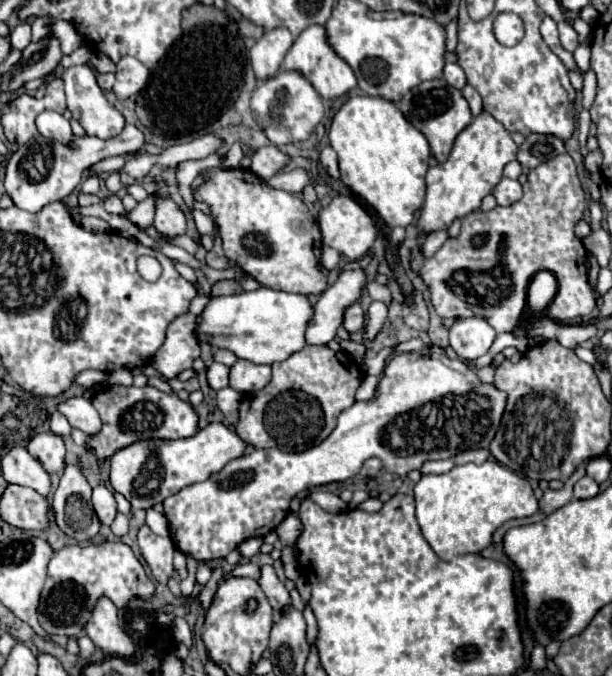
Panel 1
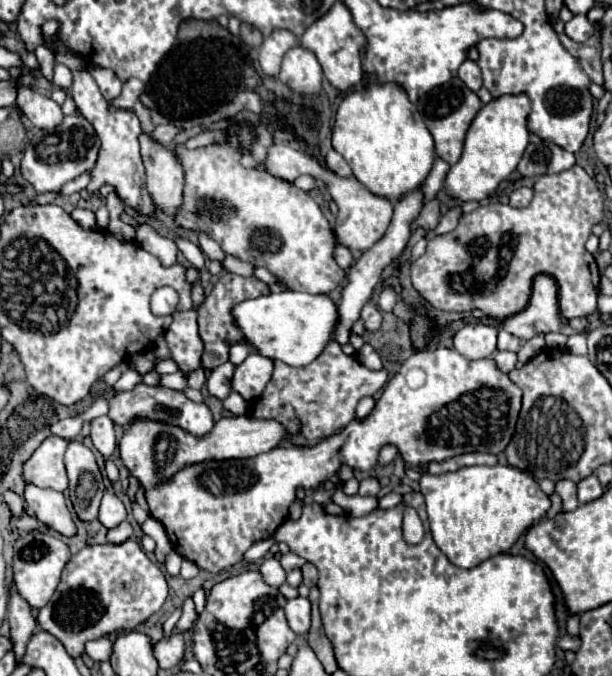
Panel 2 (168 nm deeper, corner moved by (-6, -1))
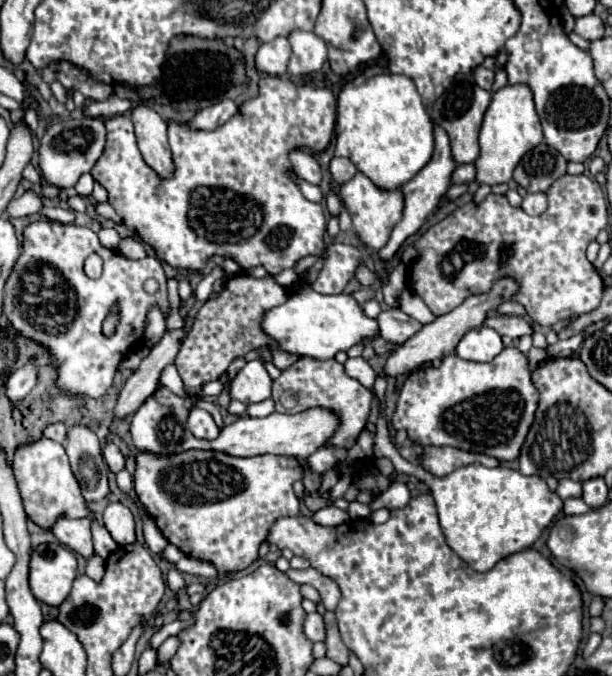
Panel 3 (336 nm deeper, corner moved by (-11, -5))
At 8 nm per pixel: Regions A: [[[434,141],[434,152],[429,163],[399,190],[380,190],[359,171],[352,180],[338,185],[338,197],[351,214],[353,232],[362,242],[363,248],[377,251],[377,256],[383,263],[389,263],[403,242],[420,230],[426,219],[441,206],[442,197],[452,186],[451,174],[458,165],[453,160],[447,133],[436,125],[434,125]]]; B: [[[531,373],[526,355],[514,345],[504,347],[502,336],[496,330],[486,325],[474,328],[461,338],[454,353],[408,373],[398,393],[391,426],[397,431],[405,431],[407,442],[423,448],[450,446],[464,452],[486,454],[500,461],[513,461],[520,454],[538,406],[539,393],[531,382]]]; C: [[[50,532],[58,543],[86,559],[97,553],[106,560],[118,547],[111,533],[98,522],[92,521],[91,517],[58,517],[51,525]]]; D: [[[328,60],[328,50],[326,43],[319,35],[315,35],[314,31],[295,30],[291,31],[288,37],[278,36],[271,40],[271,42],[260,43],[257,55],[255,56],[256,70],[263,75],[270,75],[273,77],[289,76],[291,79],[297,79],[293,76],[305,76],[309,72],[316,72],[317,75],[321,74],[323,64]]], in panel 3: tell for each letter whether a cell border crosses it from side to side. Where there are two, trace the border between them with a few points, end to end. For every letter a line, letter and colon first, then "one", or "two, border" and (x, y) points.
A: two, border (400, 189), (403, 199), (401, 216), (392, 227), (386, 242), (377, 251)
B: two, border (504, 347), (497, 355), (486, 362), (464, 359), (454, 353)
C: two, border (92, 521), (91, 540), (94, 552)
D: two, border (288, 37), (287, 40), (290, 43), (291, 52), (286, 67), (287, 75)

